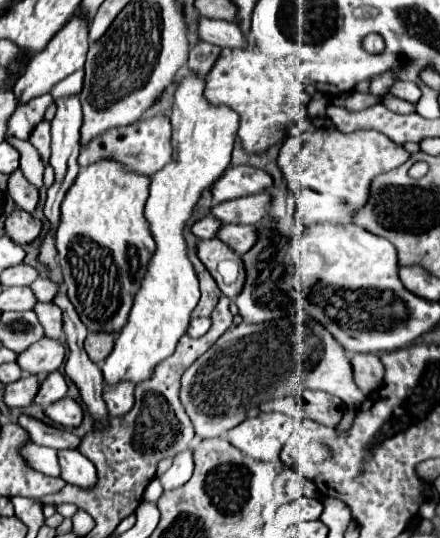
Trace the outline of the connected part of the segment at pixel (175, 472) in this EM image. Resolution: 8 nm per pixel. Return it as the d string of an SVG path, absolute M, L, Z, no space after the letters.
M186 449L186 451L178 453L178 457L174 457L172 467L170 467L166 473L162 473L162 475L158 477L158 481L162 483L164 489L176 489L176 487L184 485L184 483L190 479L192 471L194 471L192 451Z

